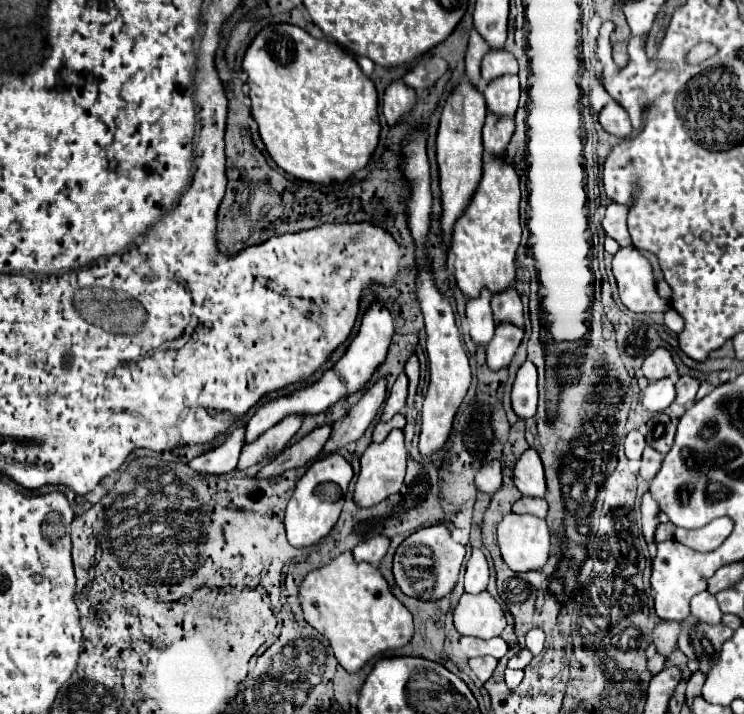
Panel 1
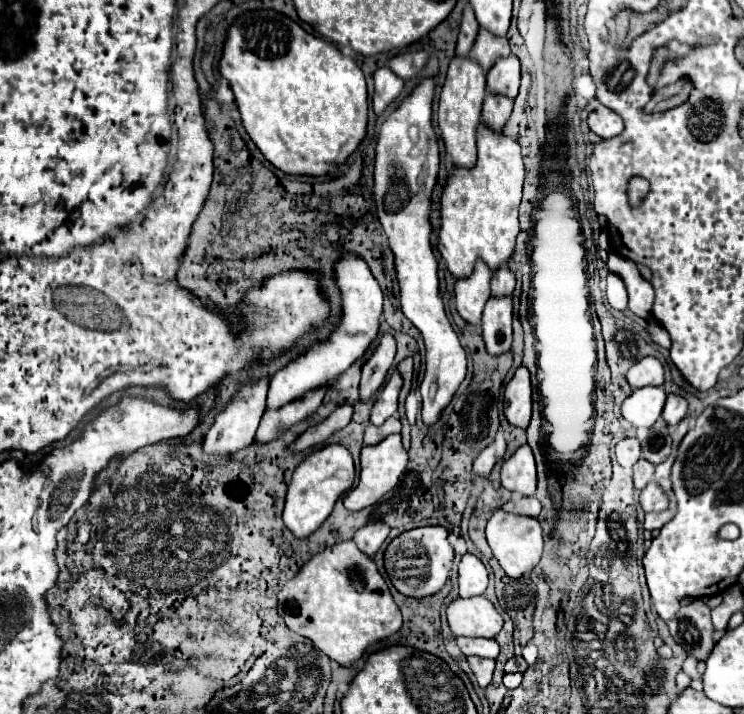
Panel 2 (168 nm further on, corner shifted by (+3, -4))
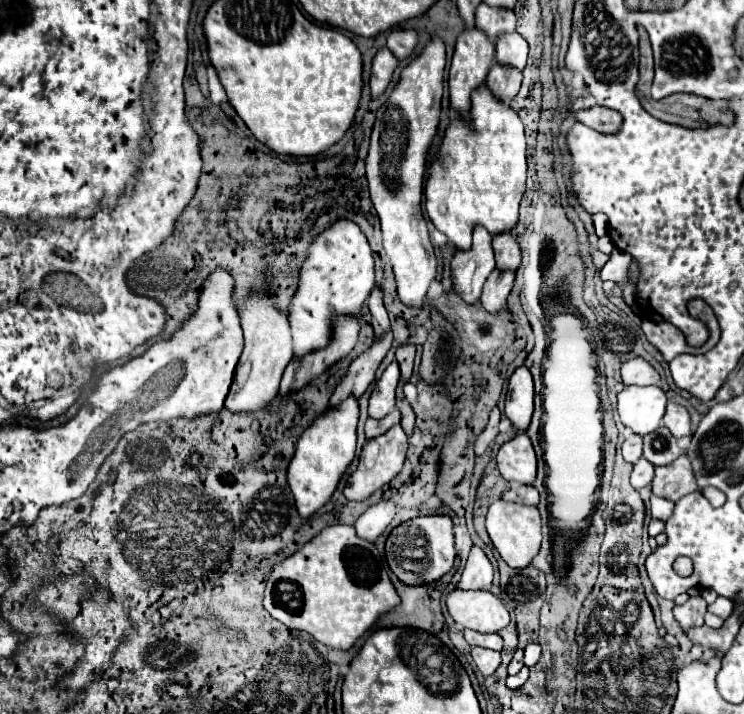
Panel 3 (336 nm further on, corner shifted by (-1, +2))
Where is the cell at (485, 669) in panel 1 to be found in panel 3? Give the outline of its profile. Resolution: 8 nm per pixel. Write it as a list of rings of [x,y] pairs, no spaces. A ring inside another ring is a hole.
[[[475,646],[475,648],[471,650],[471,656],[473,656],[479,672],[481,672],[485,678],[491,676],[491,674],[497,670],[497,666],[501,664],[501,654],[495,652],[495,650],[489,650],[489,648],[479,648],[479,646]]]

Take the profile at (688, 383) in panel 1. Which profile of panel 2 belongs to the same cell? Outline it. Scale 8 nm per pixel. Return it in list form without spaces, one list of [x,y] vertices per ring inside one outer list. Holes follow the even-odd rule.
[[[669,394],[663,408],[663,420],[667,422],[667,426],[679,424],[685,416],[687,416],[687,400],[677,394]]]

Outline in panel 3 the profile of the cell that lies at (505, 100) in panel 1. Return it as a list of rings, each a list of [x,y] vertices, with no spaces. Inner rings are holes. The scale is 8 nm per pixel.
[[[509,34],[509,36],[499,36],[497,44],[495,44],[495,60],[501,66],[509,66],[515,68],[519,72],[525,70],[527,64],[527,42],[517,34]]]

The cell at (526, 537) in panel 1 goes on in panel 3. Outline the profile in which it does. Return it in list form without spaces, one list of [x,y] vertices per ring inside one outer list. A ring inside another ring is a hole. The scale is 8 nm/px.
[[[497,500],[489,506],[489,512],[487,512],[487,532],[489,532],[493,546],[497,548],[501,558],[511,568],[525,568],[537,556],[539,546],[541,546],[541,516],[539,516],[539,510],[535,506]]]

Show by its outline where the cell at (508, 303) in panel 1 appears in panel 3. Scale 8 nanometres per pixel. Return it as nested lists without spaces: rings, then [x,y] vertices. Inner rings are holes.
[[[511,234],[493,238],[493,250],[495,250],[495,260],[497,260],[497,270],[515,272],[521,266],[521,250]]]

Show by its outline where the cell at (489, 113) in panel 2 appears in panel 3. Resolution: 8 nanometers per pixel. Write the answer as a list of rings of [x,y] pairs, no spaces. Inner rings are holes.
[[[493,64],[485,82],[487,82],[487,88],[491,90],[491,94],[495,98],[499,98],[501,102],[509,104],[519,92],[521,74],[513,72],[513,68],[505,68],[505,66]]]

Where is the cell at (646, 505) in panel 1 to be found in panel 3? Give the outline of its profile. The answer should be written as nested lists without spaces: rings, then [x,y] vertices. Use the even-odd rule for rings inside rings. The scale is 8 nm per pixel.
[[[683,454],[673,464],[655,468],[655,478],[651,482],[651,488],[655,496],[661,496],[671,502],[677,502],[685,494],[697,490],[687,456]]]

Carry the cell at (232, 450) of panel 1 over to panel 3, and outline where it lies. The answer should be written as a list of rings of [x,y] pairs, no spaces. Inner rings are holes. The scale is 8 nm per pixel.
[[[267,290],[253,294],[239,306],[239,318],[245,336],[245,348],[237,362],[231,390],[225,398],[225,408],[233,414],[249,414],[267,408],[279,390],[279,380],[291,360],[291,328],[287,318],[275,308]]]

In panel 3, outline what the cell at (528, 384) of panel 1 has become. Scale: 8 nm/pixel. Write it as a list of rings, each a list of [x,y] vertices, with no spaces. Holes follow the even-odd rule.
[[[519,366],[507,390],[505,416],[513,422],[515,428],[527,430],[533,414],[533,378],[527,366]]]

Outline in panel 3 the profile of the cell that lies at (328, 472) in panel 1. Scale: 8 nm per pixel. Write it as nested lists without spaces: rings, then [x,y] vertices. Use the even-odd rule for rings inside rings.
[[[345,400],[341,408],[335,408],[333,412],[325,412],[317,418],[315,424],[311,424],[301,440],[297,442],[297,450],[293,460],[289,462],[287,470],[287,482],[295,496],[295,506],[301,518],[313,516],[317,510],[321,510],[333,496],[343,472],[349,468],[349,464],[355,458],[355,428],[359,418],[359,404],[357,400]]]

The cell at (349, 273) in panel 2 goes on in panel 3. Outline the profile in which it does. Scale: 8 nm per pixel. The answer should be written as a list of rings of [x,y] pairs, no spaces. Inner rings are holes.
[[[351,220],[329,226],[323,236],[313,240],[313,248],[309,248],[307,260],[299,272],[299,288],[289,304],[293,358],[301,360],[309,352],[327,348],[333,340],[337,316],[355,316],[361,320],[363,306],[375,286],[373,250],[361,228],[351,224]]]

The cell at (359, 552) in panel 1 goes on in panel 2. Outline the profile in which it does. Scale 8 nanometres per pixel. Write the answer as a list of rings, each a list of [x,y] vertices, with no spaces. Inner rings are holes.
[[[371,522],[361,526],[361,530],[357,530],[357,534],[353,536],[353,542],[357,544],[357,548],[369,556],[373,556],[379,546],[385,542],[385,538],[389,536],[389,526],[385,526],[385,522]]]

